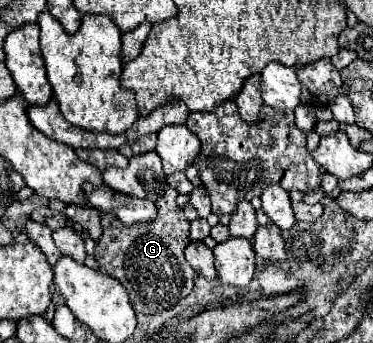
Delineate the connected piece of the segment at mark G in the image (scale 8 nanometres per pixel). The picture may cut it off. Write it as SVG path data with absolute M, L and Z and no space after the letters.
M168 186L164 196L156 202L158 218L154 222L138 224L138 226L122 226L114 214L102 214L104 234L96 246L96 262L104 268L106 274L120 280L120 284L128 290L132 308L144 314L156 314L176 306L182 298L192 292L192 284L196 272L184 258L184 248L188 246L188 228L182 208L176 204L178 192Z

